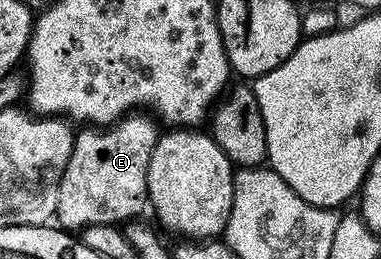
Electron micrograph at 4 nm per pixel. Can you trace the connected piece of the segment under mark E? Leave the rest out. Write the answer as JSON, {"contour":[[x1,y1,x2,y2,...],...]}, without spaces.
{"contour":[[131,111,113,125,79,128,74,135,68,167,64,167,64,175,60,179,56,199,57,224,66,231,81,231,96,225,121,226,141,218,142,212,148,209,148,159,152,159,159,136,159,122,146,111]]}

